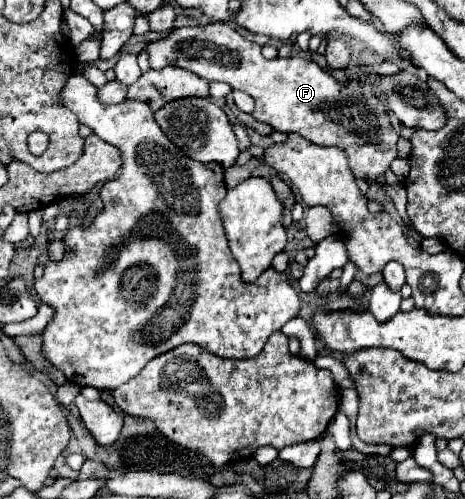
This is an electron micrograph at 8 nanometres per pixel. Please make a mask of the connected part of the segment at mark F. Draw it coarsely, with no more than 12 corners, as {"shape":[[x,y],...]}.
{"shape":[[225,22],[149,42],[179,66],[251,94],[255,118],[345,148],[381,178],[399,134],[383,102],[303,56],[263,60]]}

